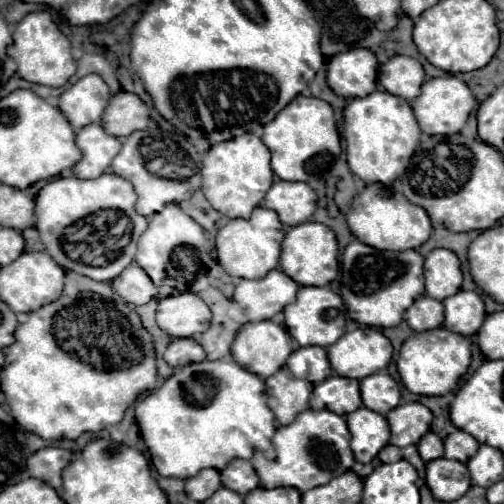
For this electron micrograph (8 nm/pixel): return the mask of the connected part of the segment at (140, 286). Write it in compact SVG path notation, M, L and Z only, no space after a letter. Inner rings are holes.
M130 264L120 276L112 280L112 288L130 304L140 306L148 304L152 298L158 298L158 290L148 274L138 266Z

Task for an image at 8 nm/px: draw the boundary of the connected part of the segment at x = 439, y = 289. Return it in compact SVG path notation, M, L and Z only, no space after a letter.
M436 248L424 260L424 278L426 278L426 296L444 300L460 290L462 270L460 260L452 250Z

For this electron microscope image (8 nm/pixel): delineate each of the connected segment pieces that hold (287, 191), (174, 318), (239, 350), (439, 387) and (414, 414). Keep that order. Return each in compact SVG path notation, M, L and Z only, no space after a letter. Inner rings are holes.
M278 180L272 184L260 206L274 210L284 226L296 226L312 218L316 200L316 192L306 182Z
M182 292L158 300L156 322L172 338L190 338L206 332L210 318L210 308L198 294Z
M272 320L248 322L236 334L232 358L246 370L268 378L276 374L292 354L292 336Z
M434 328L428 332L412 334L400 348L398 356L398 372L402 384L414 392L424 396L444 396L452 392L460 380L460 376L466 372L470 364L470 340L452 334L446 328Z
M408 402L390 410L386 420L390 424L390 444L394 446L410 446L418 444L418 440L430 430L432 412L420 402Z

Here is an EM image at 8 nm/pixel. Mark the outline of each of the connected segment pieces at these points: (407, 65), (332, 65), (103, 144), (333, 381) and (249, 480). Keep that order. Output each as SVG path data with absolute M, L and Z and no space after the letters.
M392 56L386 64L380 66L378 82L386 92L396 94L404 100L412 100L420 94L420 86L426 74L418 60L408 56Z
M354 46L328 62L328 86L342 98L362 98L374 92L376 74L376 56L363 47Z
M88 124L76 134L76 144L82 150L82 160L72 168L80 180L92 180L110 168L112 158L120 152L120 140L104 132L100 124Z
M330 376L324 382L316 384L312 390L312 398L310 404L314 410L322 410L328 408L334 414L350 414L356 408L362 406L362 398L360 398L360 386L356 380L344 378L344 376Z
M234 458L220 474L222 474L222 484L230 490L236 490L242 496L248 494L250 490L258 488L258 482L260 482L250 460Z

